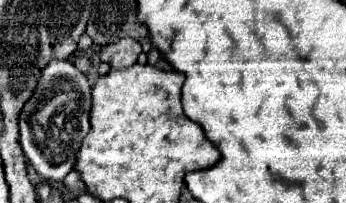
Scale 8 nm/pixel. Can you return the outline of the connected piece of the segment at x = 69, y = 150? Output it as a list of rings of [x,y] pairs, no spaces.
[[[50,61],[40,75],[32,97],[20,111],[20,145],[32,167],[44,181],[62,181],[76,163],[76,153],[82,139],[90,131],[90,109],[92,109],[92,87],[86,75],[74,67],[72,61]]]

